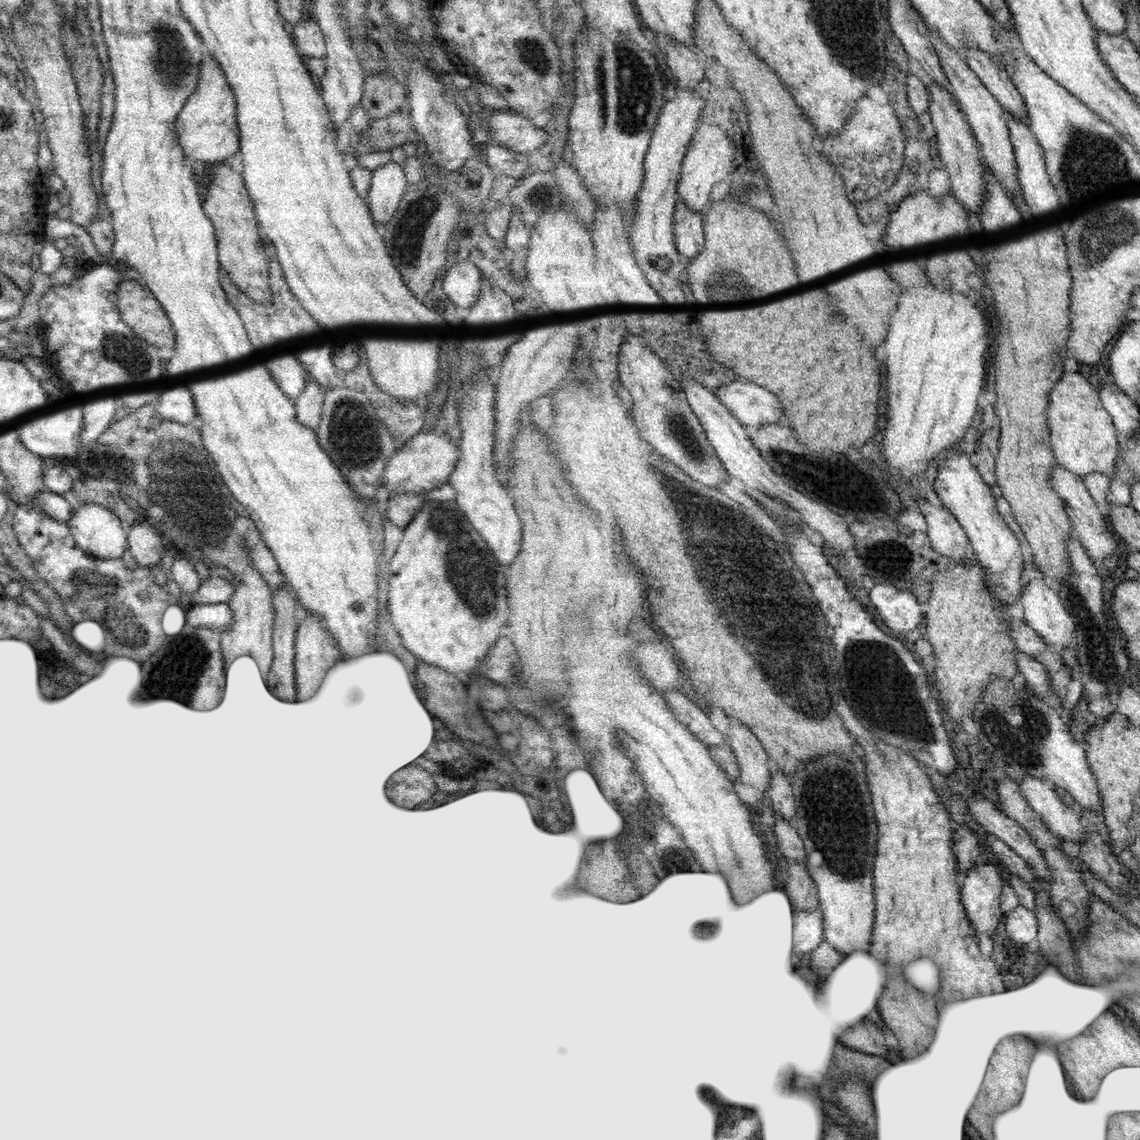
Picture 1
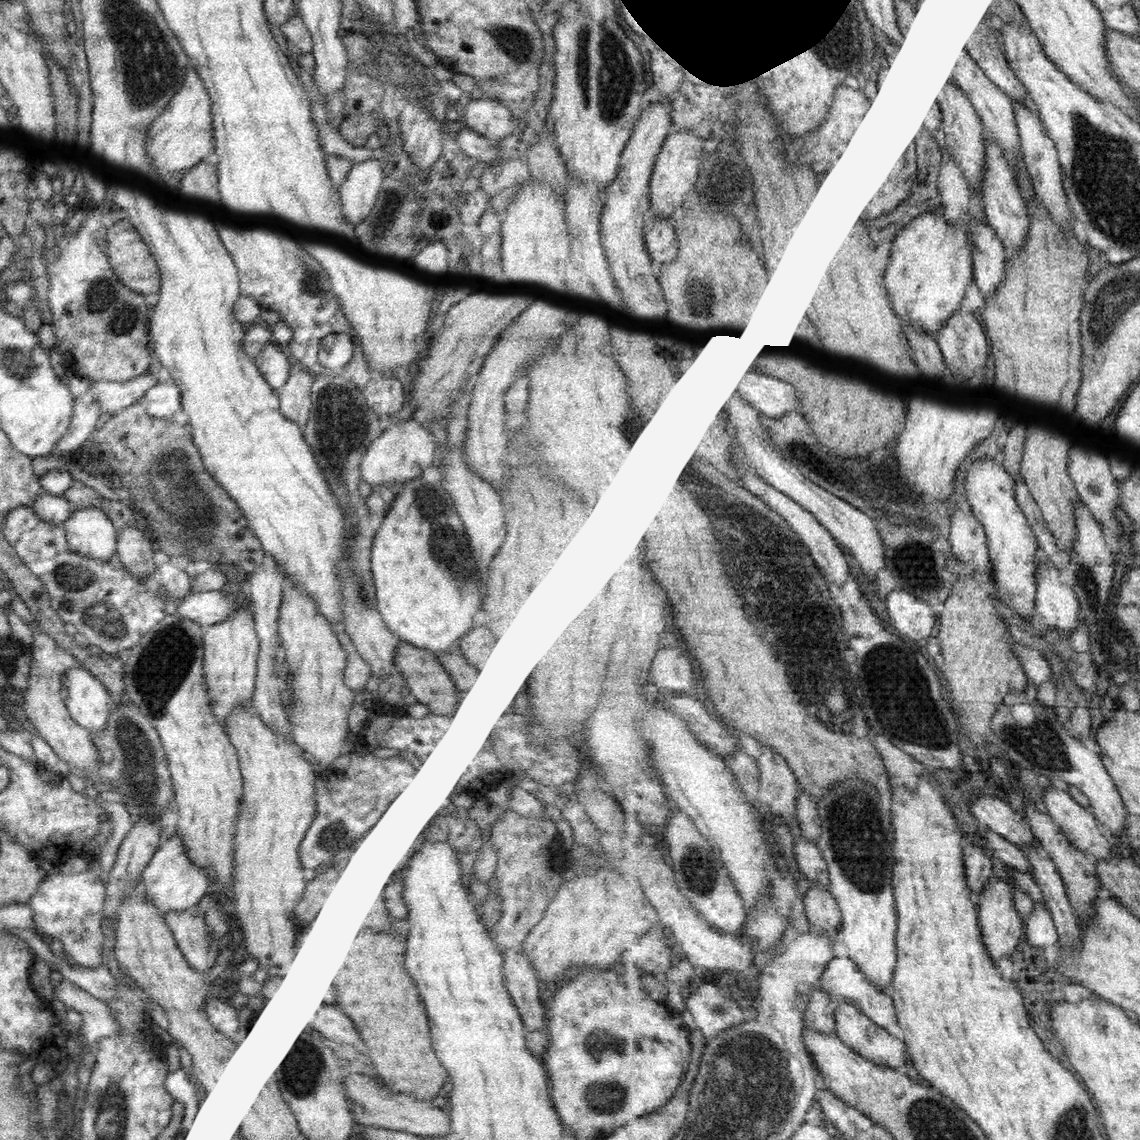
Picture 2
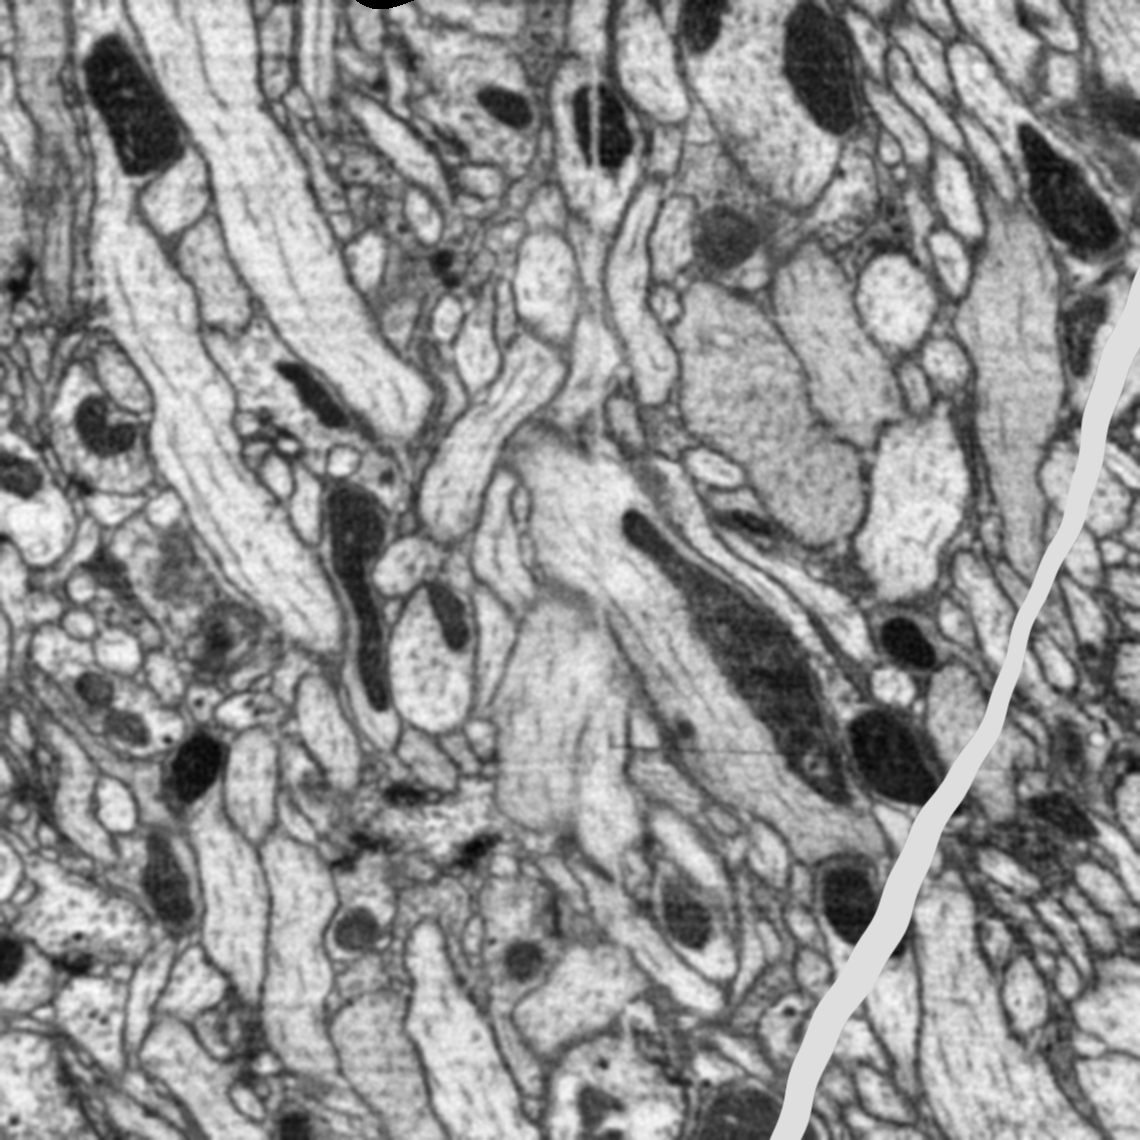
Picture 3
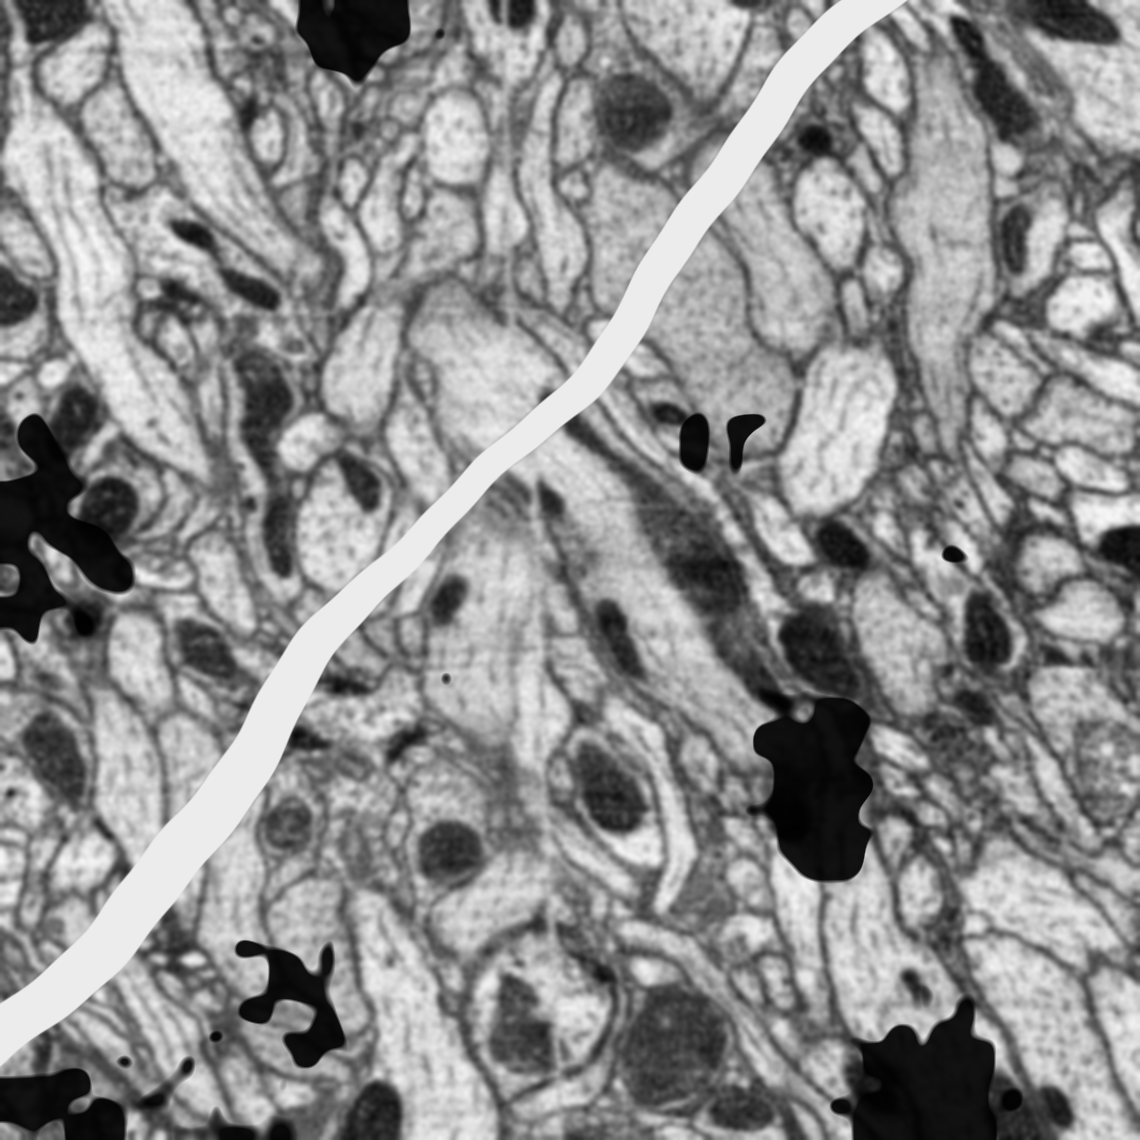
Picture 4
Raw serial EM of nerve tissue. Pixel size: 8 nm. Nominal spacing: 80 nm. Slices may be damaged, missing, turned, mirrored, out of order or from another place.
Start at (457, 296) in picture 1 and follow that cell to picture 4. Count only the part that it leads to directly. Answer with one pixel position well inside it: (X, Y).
(353, 178)

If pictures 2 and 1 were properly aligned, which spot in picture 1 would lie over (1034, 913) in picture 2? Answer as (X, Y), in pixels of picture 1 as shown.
(1015, 906)

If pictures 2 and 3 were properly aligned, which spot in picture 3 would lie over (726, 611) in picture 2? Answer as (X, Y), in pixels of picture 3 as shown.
(702, 678)

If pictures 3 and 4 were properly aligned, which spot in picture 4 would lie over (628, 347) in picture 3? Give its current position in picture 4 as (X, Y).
(540, 221)

